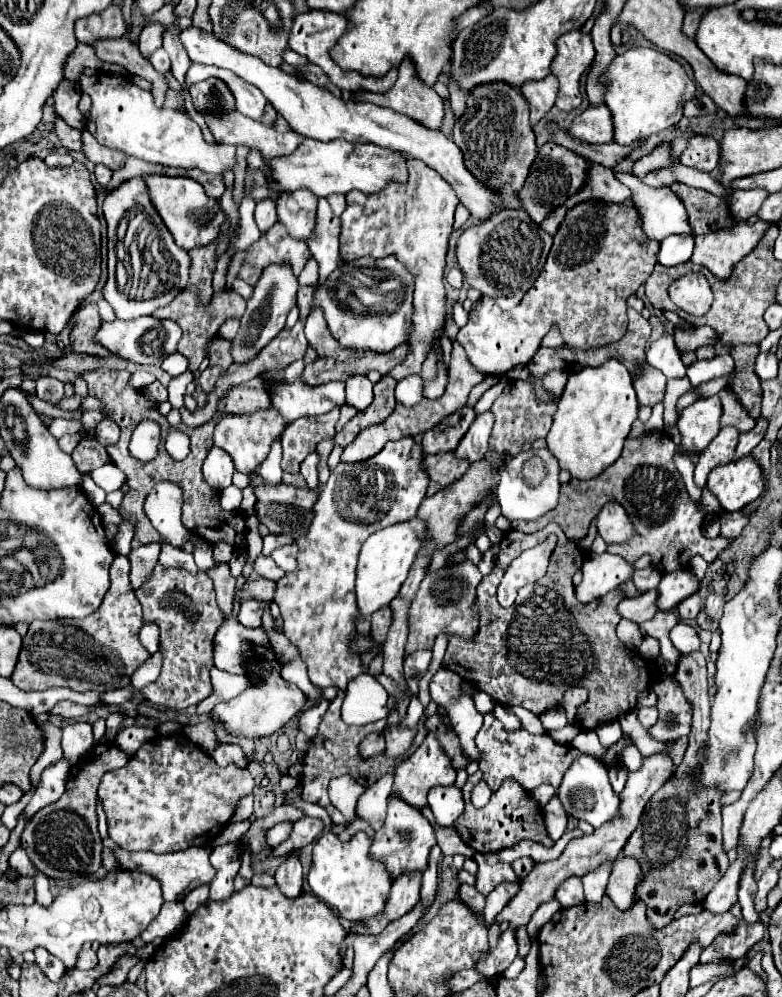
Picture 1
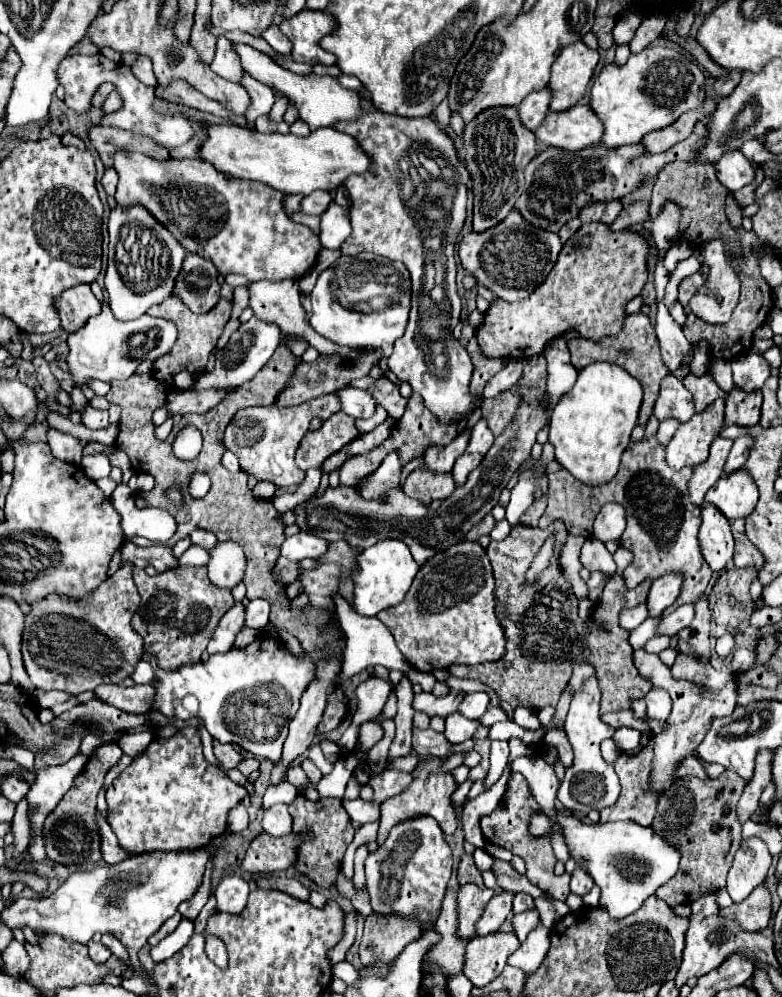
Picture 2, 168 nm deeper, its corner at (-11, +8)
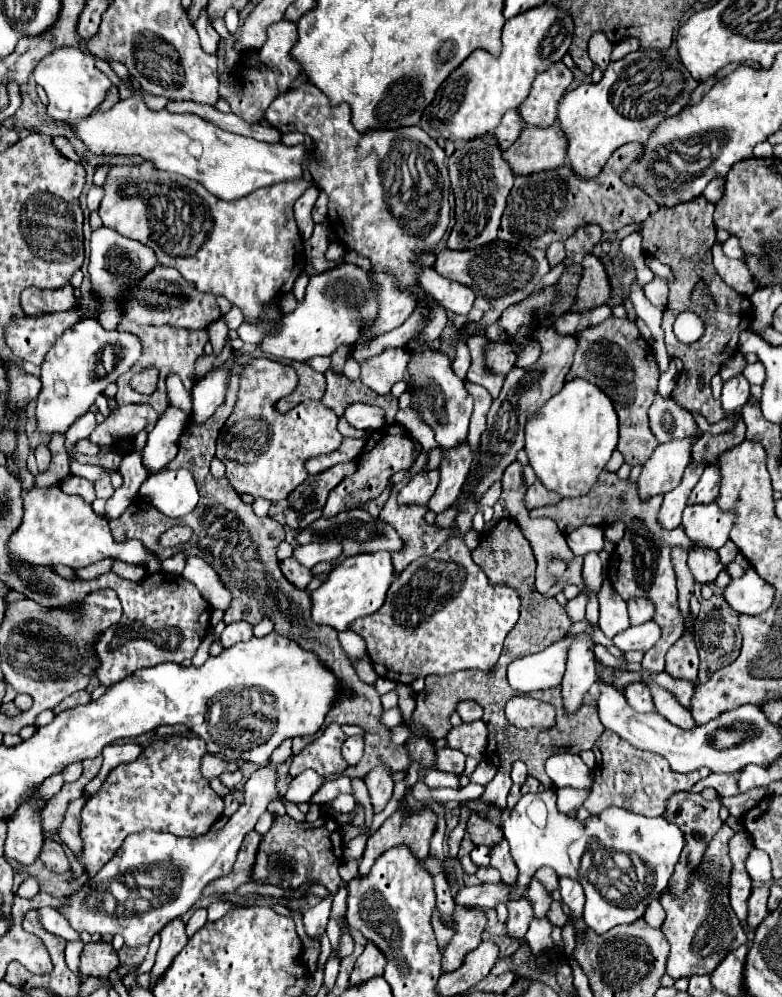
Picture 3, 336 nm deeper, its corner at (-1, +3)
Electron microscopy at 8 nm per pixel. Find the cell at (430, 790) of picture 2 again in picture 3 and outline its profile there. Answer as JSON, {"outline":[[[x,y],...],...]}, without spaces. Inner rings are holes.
{"outline":[[[422,809],[418,815],[412,813],[404,817],[400,811],[394,811],[382,827],[368,839],[364,857],[358,865],[358,875],[366,877],[374,865],[374,861],[382,855],[382,851],[388,851],[398,845],[406,845],[420,863],[426,859],[430,849],[430,837],[436,829],[436,815],[430,809]]]}

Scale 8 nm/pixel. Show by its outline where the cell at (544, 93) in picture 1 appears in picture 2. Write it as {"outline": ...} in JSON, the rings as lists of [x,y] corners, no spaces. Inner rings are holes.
{"outline":[[[544,88],[544,90],[538,90],[534,94],[528,94],[522,104],[518,106],[518,112],[520,112],[520,120],[526,128],[530,130],[536,130],[542,120],[546,118],[546,114],[550,112],[550,102],[552,102],[554,94],[550,88]]]}

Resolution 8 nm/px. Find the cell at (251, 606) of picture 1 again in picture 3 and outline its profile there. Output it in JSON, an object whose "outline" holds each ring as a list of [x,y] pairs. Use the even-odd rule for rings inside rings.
{"outline":[[[238,621],[238,623],[226,625],[226,629],[220,635],[220,643],[224,649],[228,649],[238,641],[248,641],[250,637],[252,637],[252,625],[246,621]]]}

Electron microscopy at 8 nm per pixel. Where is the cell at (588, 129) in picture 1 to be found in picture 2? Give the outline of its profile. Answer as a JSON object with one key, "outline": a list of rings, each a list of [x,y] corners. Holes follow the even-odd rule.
{"outline":[[[578,104],[564,112],[550,112],[534,134],[538,138],[538,150],[546,146],[582,150],[602,140],[602,120],[588,104]]]}

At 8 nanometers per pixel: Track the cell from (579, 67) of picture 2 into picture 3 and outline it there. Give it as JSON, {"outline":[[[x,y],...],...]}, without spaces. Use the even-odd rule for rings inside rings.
{"outline":[[[554,63],[548,71],[540,73],[534,83],[532,83],[532,89],[530,89],[530,95],[528,99],[518,107],[520,109],[520,117],[524,119],[526,125],[536,125],[536,127],[550,127],[554,121],[556,121],[556,107],[558,107],[558,101],[562,99],[566,87],[572,83],[572,71],[564,65],[564,63]]]}

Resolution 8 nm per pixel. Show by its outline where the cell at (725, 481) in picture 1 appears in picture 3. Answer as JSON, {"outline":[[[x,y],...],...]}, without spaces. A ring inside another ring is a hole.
{"outline":[[[716,503],[690,505],[682,515],[682,527],[690,539],[690,549],[718,551],[728,541],[732,523],[734,515],[730,511],[720,511]]]}

